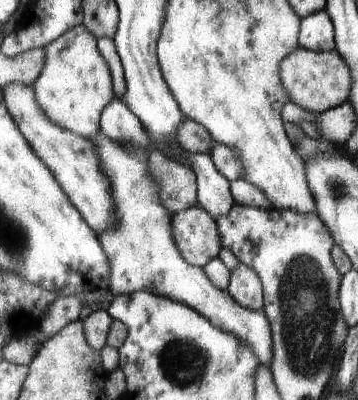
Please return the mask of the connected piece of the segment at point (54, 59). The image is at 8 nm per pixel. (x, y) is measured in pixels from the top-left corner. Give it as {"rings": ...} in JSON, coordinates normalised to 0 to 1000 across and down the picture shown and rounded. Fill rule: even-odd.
{"rings":[[[223,60],[126,113],[120,125],[123,163],[89,210],[109,265],[179,323],[260,348],[260,338],[279,325],[296,260],[318,248],[307,173],[268,118],[268,93],[257,93],[257,80],[235,60]]]}

